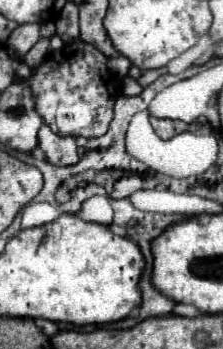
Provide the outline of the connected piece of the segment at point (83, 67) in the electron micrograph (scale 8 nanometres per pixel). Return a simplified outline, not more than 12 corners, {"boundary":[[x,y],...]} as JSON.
{"boundary":[[91,43],[50,51],[29,77],[35,111],[57,133],[59,103],[87,101],[101,137],[115,95]]}

